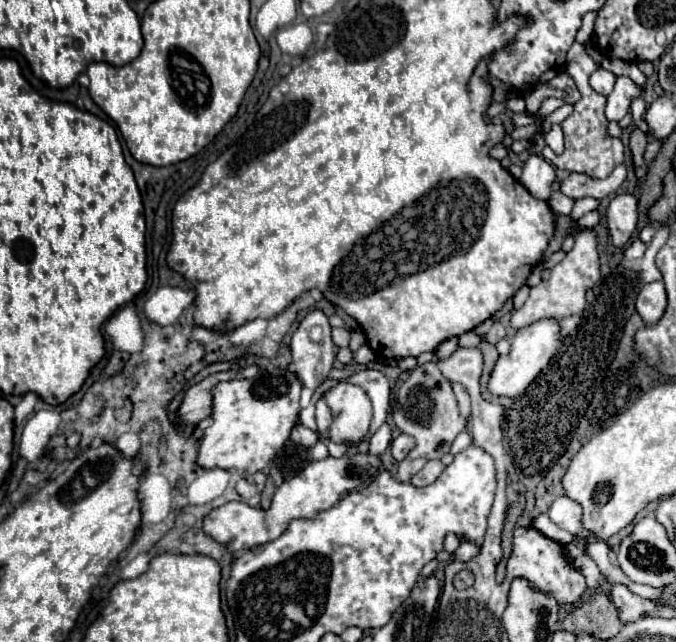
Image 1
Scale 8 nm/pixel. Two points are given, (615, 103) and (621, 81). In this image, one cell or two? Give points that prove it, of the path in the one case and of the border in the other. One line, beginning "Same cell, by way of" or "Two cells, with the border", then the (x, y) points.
Same cell, by way of (618, 93)

